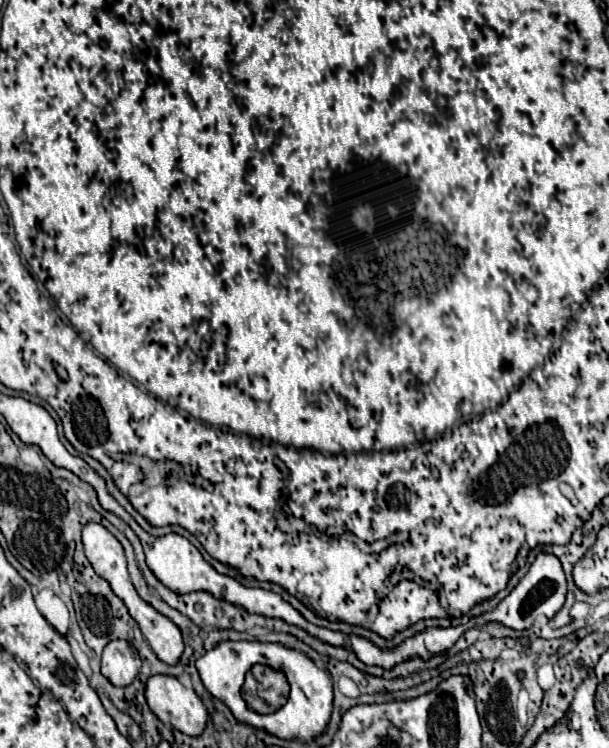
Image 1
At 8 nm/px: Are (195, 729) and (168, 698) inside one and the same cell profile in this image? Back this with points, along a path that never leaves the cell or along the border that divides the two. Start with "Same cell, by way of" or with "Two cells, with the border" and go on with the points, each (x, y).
Same cell, by way of (183, 721)

